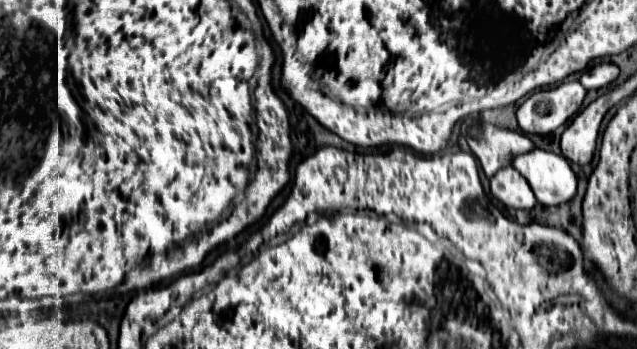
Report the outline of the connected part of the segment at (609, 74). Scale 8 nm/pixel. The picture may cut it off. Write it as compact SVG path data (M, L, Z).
M598 63L592 69L588 69L588 71L582 73L580 83L586 89L600 89L600 87L606 87L612 81L616 81L618 75L620 75L618 65L614 65L614 63Z

